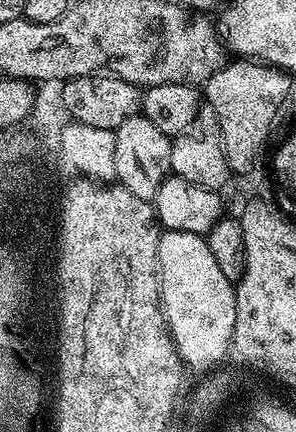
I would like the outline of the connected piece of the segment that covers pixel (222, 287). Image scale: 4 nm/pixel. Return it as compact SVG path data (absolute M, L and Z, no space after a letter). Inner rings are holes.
M166 230L162 232L158 247L158 283L162 294L162 313L166 315L166 325L170 327L170 336L178 348L178 357L183 365L190 368L208 368L214 370L227 358L230 342L234 339L236 326L235 281L224 278L220 265L208 246L206 236L184 230Z

